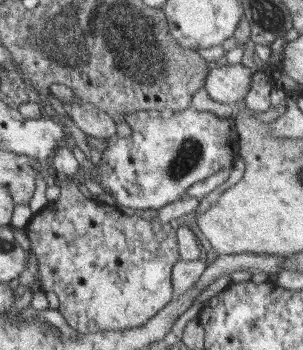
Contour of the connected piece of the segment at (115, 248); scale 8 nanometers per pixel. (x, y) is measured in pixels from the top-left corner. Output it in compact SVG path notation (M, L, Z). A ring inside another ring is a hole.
M66 181L60 188L58 200L48 202L25 228L30 248L38 258L42 291L56 293L60 302L57 310L80 334L141 327L174 298L172 269L179 258L177 230L169 222L128 216L87 198L75 183Z

